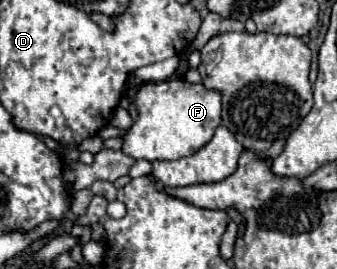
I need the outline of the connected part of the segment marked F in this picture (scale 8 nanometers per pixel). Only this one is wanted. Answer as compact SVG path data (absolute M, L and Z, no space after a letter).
M168 79L162 83L146 83L134 97L138 117L124 137L122 151L132 159L176 159L196 153L200 145L212 139L220 121L220 95L204 89L202 83L188 83L186 79Z

